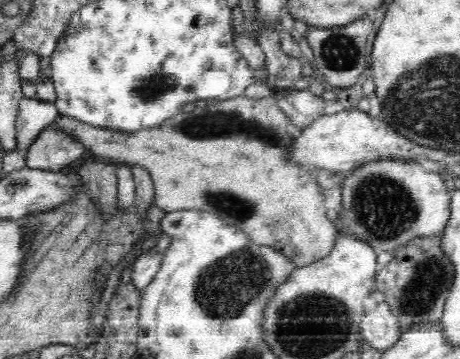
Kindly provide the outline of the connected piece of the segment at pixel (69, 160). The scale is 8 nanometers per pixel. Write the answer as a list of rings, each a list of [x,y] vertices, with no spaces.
[[[51,123],[24,153],[25,166],[58,172],[68,168],[74,161],[82,161],[85,151],[85,145],[80,139]]]

